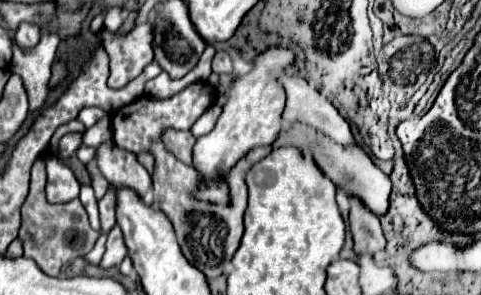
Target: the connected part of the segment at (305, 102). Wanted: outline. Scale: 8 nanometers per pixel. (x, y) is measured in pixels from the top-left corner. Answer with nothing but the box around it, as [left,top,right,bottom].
[281,74,355,146]

